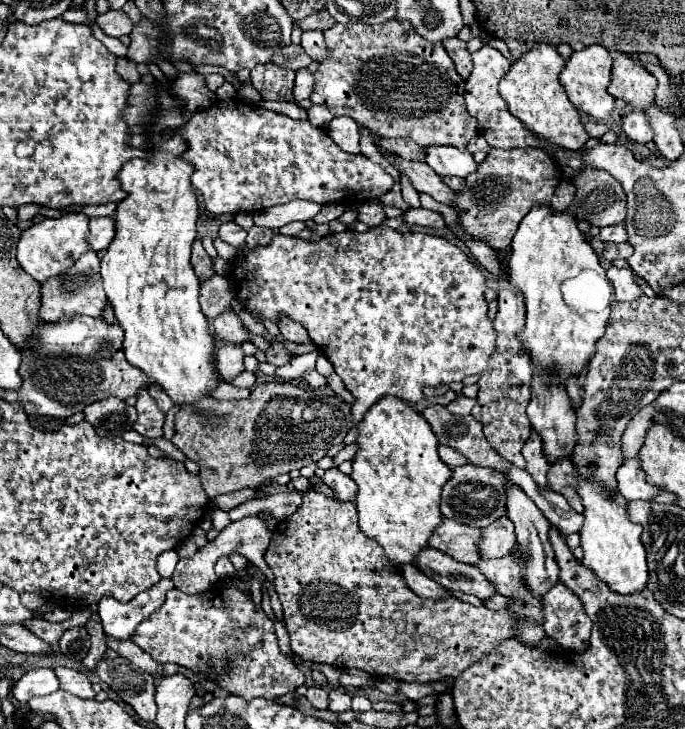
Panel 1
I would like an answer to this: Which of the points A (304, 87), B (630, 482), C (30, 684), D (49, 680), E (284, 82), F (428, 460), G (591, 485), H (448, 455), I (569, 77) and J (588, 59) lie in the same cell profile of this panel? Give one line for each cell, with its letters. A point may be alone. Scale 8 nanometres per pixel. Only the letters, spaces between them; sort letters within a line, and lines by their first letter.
A
B
C D
E
F
G
H
I J

